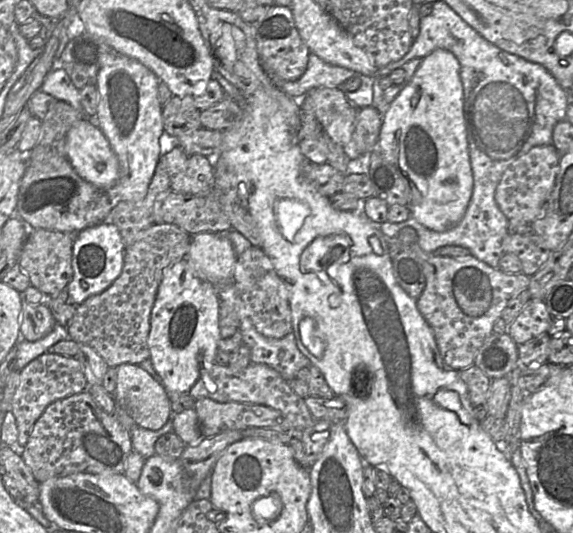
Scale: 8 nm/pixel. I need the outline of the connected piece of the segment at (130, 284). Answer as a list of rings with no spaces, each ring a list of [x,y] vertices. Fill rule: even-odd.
[[[157,223],[141,231],[138,239],[125,249],[124,264],[118,278],[105,291],[76,307],[67,325],[70,339],[92,347],[109,367],[124,363],[139,365],[150,358],[151,311],[164,270],[186,258],[190,241],[191,234],[175,224]]]

